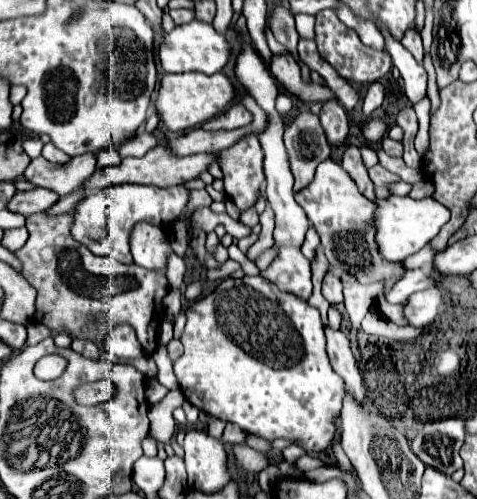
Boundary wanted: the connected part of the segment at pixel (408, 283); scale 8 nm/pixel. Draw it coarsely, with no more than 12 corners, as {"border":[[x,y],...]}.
{"border":[[408,270],[388,292],[390,304],[406,302],[414,292],[436,286],[436,278]]}

